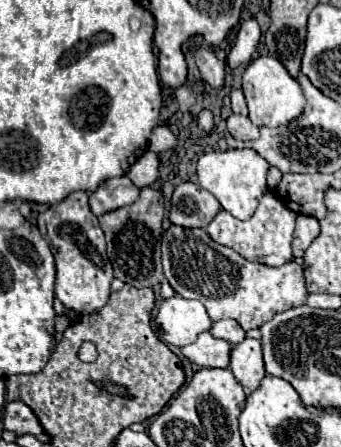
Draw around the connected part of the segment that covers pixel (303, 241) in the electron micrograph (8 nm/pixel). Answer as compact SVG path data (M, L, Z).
M300 216L296 224L296 238L292 242L292 254L294 258L302 258L308 246L314 242L314 238L320 234L320 224L316 218Z

